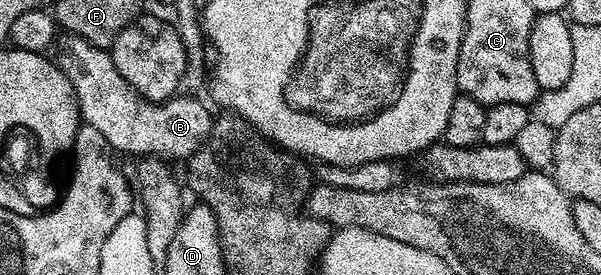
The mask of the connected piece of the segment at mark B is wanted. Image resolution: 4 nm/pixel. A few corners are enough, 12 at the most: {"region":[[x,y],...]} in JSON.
{"region":[[61,33],[54,61],[113,151],[187,160],[214,114],[140,97],[111,53]]}

